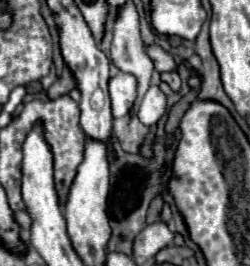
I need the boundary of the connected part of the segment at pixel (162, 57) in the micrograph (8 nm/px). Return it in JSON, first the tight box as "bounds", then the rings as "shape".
{"bounds":[146,44,176,72],"shape":[[[152,44],[146,48],[146,54],[152,58],[154,62],[154,68],[158,72],[170,72],[170,70],[176,70],[176,64],[172,60],[172,56],[168,52],[164,52],[158,44]]]}

